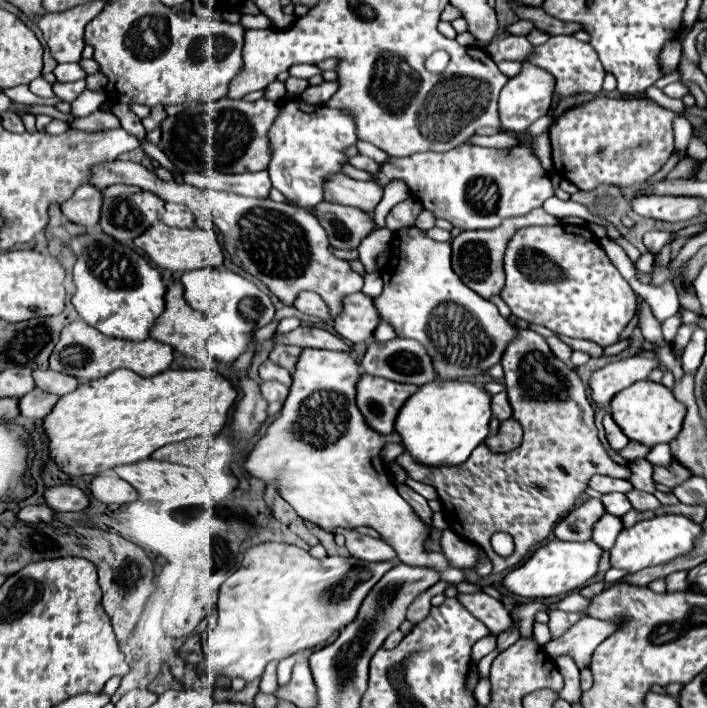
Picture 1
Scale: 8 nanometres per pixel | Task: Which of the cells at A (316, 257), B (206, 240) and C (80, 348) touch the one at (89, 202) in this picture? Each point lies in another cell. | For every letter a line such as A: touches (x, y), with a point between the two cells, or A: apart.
A: touches (93, 186)
B: apart
C: apart

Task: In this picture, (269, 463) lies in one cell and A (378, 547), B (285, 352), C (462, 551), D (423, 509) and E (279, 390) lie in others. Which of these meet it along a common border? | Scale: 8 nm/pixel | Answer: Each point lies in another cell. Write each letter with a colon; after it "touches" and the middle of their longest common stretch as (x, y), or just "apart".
A: touches (390, 546)
B: touches (295, 360)
C: touches (444, 557)
D: touches (411, 507)
E: touches (287, 394)

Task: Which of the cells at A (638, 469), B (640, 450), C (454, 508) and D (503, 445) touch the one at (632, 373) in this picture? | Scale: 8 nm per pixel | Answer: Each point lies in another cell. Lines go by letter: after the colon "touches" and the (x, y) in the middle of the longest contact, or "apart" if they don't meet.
A: apart
B: apart
C: touches (588, 393)
D: apart

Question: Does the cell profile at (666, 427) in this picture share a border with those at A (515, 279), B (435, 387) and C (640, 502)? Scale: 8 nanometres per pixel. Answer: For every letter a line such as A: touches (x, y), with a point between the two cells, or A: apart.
A: apart
B: apart
C: apart

